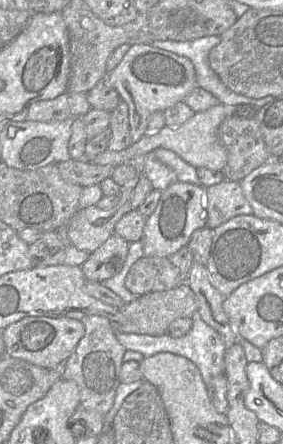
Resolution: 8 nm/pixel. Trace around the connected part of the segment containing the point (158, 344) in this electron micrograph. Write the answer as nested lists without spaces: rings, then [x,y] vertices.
[[[194,315],[191,319],[193,320],[191,330],[182,337],[173,337],[169,333],[152,336],[146,334],[123,333],[116,330],[115,336],[126,350],[140,352],[144,358],[162,352],[169,352],[189,359],[199,369],[202,379],[207,386],[212,379],[225,372],[224,358],[226,347],[219,334],[212,327],[207,325],[198,315]]]

